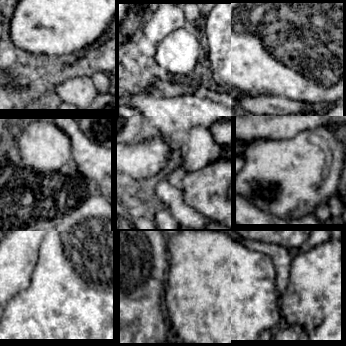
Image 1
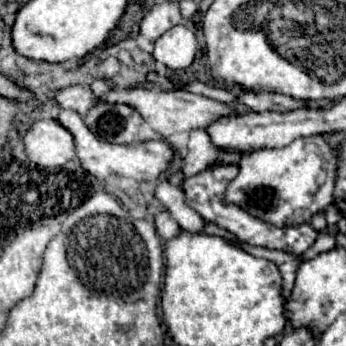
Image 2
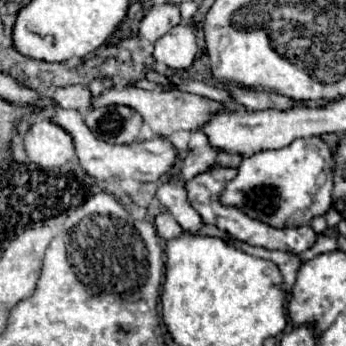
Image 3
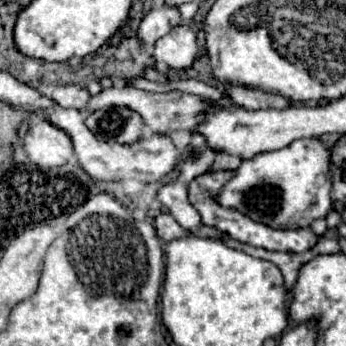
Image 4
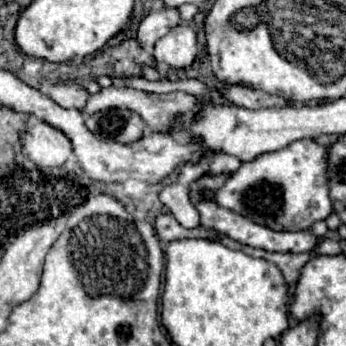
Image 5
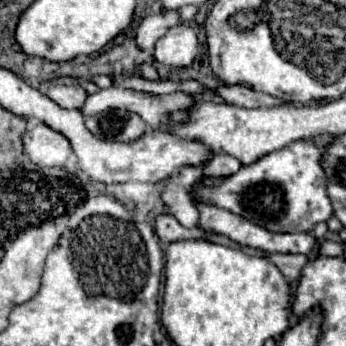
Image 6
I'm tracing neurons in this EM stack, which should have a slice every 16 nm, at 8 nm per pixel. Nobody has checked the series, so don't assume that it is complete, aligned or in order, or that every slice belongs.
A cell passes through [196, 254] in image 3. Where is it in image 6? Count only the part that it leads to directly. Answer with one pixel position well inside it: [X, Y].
[218, 305]

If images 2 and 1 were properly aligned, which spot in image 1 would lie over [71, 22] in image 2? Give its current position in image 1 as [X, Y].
[70, 15]

